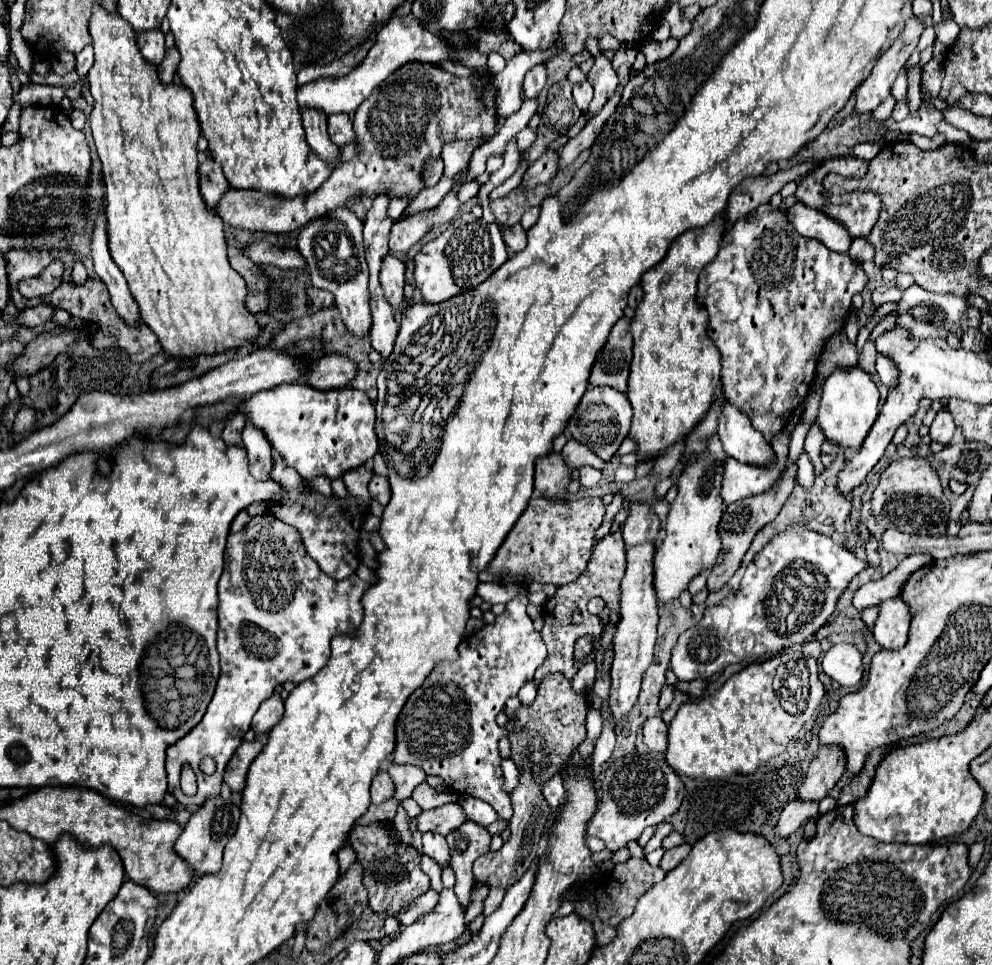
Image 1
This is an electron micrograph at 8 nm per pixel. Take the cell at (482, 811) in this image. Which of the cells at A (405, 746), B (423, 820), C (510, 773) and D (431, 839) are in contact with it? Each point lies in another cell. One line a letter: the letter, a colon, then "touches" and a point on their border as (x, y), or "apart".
A: touches (483, 801)
B: touches (462, 810)
C: apart
D: apart

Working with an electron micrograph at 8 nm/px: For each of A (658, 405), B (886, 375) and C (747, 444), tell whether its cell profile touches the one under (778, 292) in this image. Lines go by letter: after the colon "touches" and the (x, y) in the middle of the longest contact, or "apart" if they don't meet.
A: touches (706, 311)
B: apart
C: touches (747, 417)

